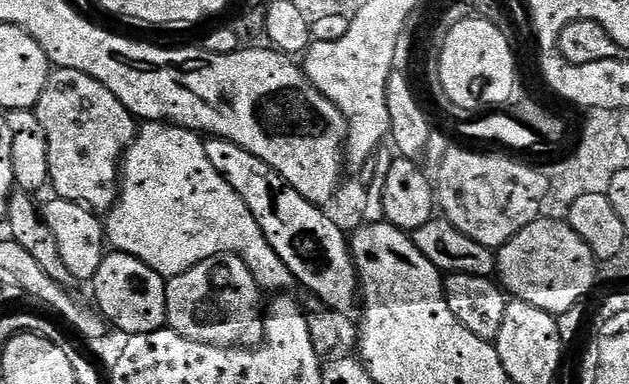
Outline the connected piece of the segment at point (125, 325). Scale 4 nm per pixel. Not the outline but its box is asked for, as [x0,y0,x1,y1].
[92,256,166,336]

